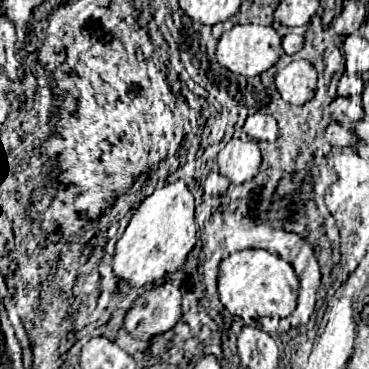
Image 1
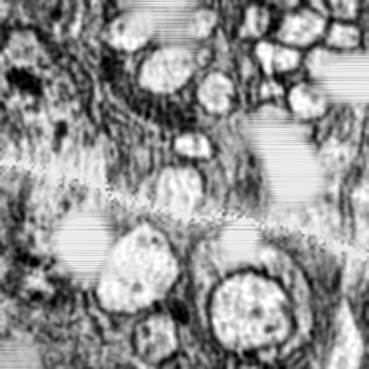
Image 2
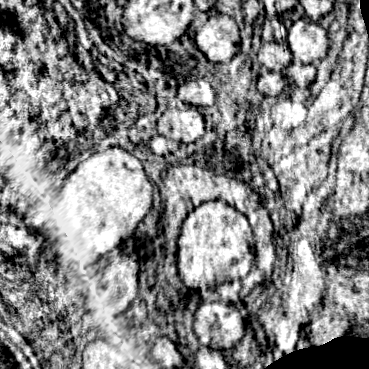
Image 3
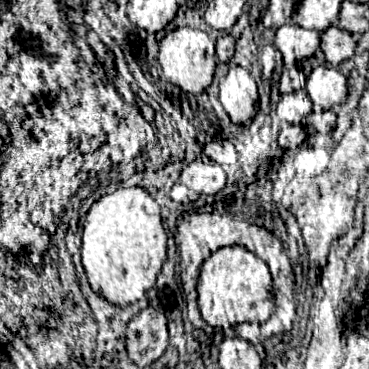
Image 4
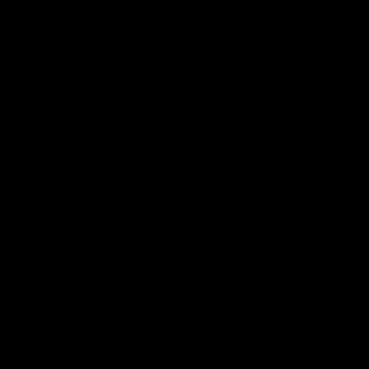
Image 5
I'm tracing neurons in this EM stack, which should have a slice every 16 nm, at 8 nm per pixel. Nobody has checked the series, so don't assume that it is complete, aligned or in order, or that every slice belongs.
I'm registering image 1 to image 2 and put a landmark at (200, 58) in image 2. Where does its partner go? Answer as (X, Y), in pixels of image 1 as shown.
(287, 45)

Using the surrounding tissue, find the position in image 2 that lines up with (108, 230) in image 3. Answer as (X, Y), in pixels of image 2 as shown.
(143, 292)

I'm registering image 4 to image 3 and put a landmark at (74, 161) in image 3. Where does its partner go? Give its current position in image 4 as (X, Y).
(102, 193)

